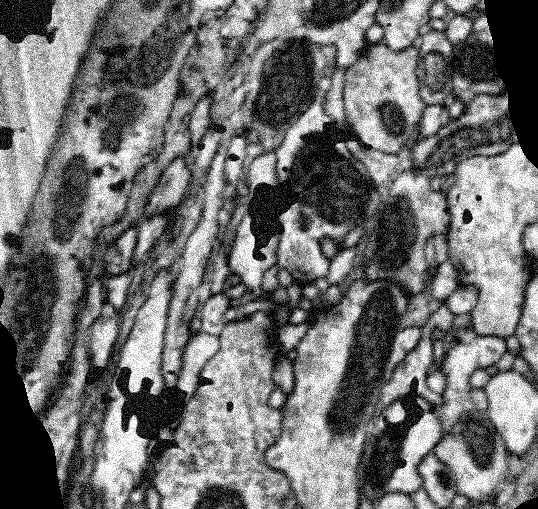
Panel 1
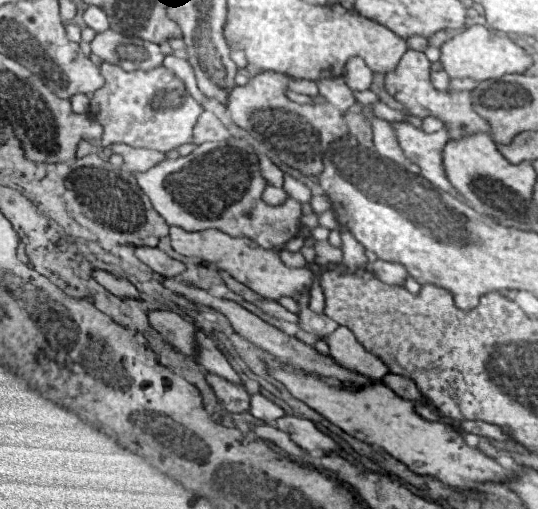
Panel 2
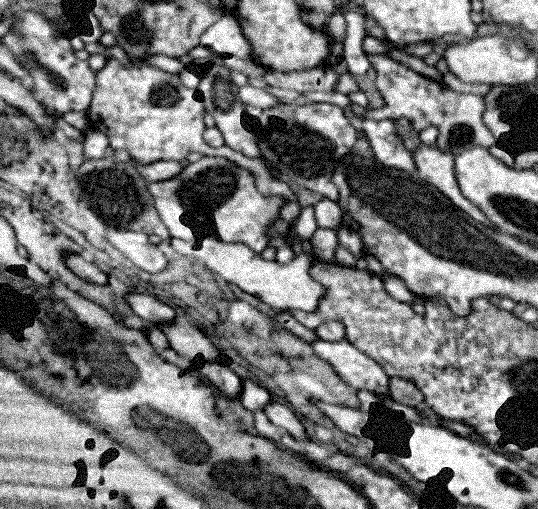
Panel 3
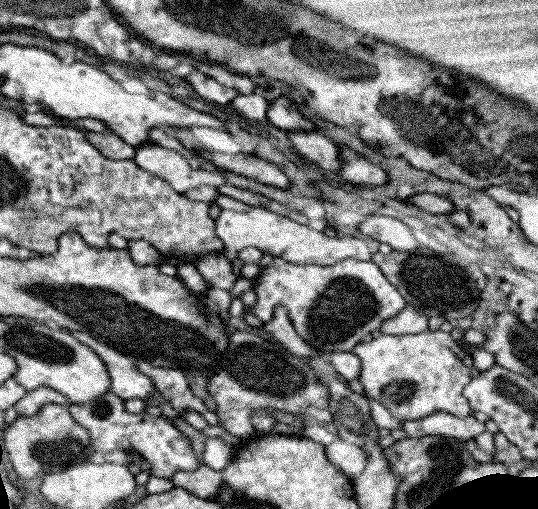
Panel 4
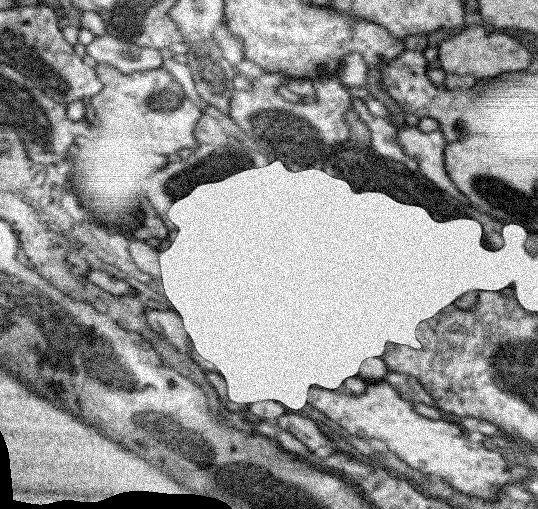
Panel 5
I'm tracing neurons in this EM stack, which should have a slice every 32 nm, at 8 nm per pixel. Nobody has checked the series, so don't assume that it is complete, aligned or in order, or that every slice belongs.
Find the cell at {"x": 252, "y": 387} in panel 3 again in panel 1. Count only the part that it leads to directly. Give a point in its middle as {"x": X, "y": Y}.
{"x": 118, "y": 286}

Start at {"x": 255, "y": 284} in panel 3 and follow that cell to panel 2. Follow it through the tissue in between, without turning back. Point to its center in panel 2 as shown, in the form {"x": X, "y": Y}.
{"x": 262, "y": 270}

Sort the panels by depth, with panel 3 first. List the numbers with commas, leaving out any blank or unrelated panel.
3, 4, 5, 2, 1

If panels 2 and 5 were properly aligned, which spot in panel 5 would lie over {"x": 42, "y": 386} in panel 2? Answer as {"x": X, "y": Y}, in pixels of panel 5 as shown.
{"x": 44, "y": 390}

